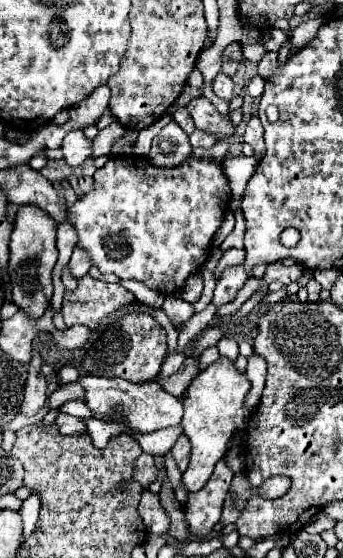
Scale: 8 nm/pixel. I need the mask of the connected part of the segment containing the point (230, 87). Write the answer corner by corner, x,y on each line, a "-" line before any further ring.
218,73
212,81
212,89
218,97
222,99
232,99
232,93
234,93
234,83
230,77
226,77
224,73

